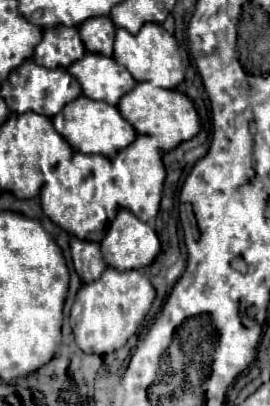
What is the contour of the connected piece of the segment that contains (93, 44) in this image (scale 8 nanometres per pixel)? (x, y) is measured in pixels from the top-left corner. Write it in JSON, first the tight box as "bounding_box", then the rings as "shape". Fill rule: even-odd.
{"bounding_box":[79,17,115,57],"shape":[[[93,17],[79,25],[79,33],[83,37],[85,49],[89,53],[101,53],[111,57],[113,55],[113,39],[115,39],[115,25],[109,17]]]}

